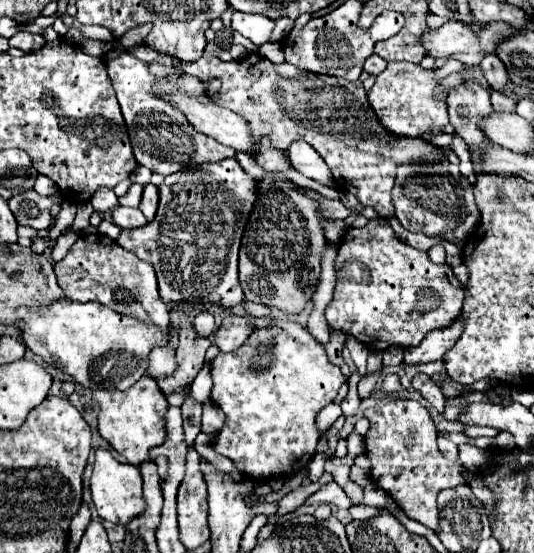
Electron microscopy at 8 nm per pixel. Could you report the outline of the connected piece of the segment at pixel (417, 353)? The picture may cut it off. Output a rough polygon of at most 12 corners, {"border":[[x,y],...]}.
{"border":[[460,319],[406,349],[404,363],[438,361],[460,337]]}

